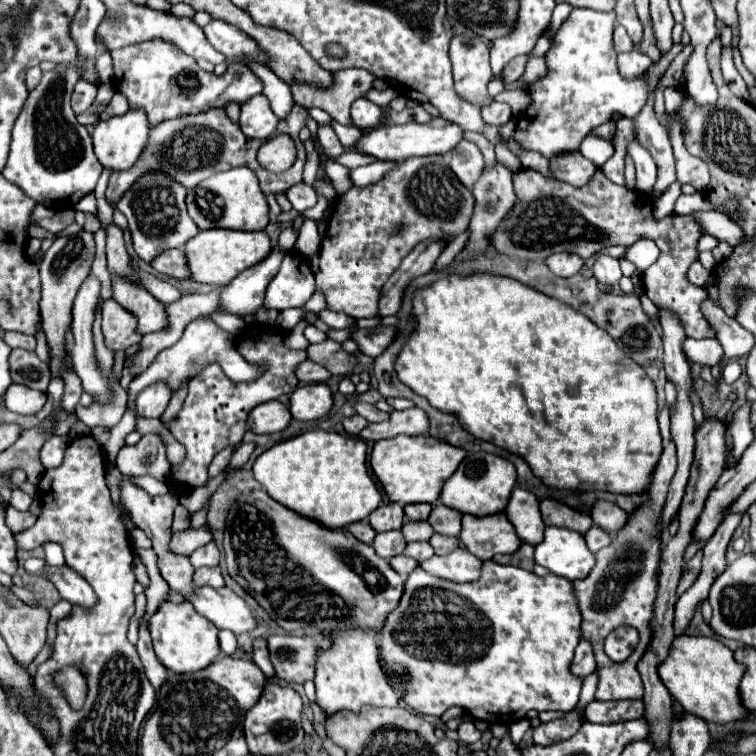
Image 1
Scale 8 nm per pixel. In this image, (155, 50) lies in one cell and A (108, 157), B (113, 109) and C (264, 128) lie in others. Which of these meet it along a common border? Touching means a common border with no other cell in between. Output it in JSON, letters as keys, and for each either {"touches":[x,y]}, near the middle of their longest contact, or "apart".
{"A":{"touches":[144,114]},"B":{"touches":[124,98]},"C":{"touches":[251,97]}}

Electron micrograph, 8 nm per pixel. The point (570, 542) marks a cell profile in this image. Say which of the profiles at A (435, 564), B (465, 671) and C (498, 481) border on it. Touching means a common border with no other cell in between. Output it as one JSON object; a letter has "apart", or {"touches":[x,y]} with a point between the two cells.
{"A":"apart","B":{"touches":[562,576]},"C":"apart"}

